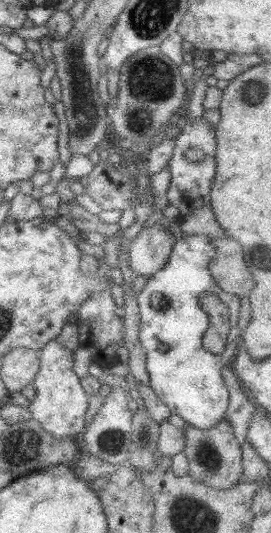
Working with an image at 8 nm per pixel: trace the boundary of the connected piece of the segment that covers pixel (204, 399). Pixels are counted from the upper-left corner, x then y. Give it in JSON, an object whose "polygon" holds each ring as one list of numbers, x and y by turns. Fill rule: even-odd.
{"polygon":[[185,234,183,239,175,242,166,264,147,280,145,287,137,295,141,316,138,322,139,342,145,352,149,386,162,403,168,406,171,414,178,414,186,424,202,430,214,427,226,416,229,392,221,370,232,364,239,349,236,339,242,332,237,327,240,298,224,292,212,278,209,264,214,257,214,247,206,235],[153,292,163,294,169,302,168,308,152,308,150,295],[204,294,217,296,229,308,229,334,224,352,220,355,214,355,203,348,202,337,209,322,201,305],[162,344,168,346,166,352,158,350]]}

